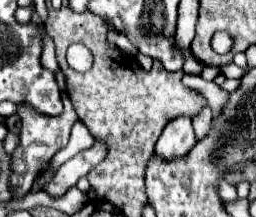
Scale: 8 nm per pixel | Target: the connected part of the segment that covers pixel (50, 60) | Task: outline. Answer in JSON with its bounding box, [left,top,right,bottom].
[41,36,59,72]

